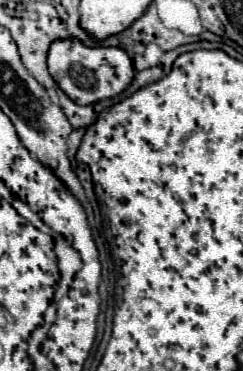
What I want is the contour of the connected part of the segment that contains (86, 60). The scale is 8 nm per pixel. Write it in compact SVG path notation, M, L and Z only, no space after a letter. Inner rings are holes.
M78 39L52 43L48 53L48 71L58 87L78 105L92 105L120 95L134 77L132 59L120 47L84 47Z

